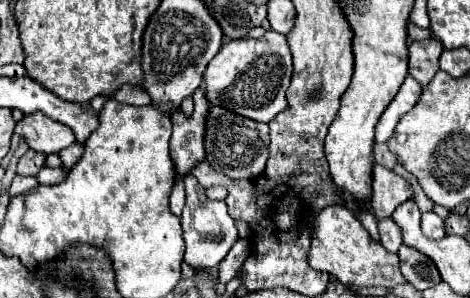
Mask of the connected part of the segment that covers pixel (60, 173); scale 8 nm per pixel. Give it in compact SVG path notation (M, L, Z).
M45 166L39 174L37 174L37 180L39 184L61 184L63 180L67 178L67 170L65 168L49 168Z

